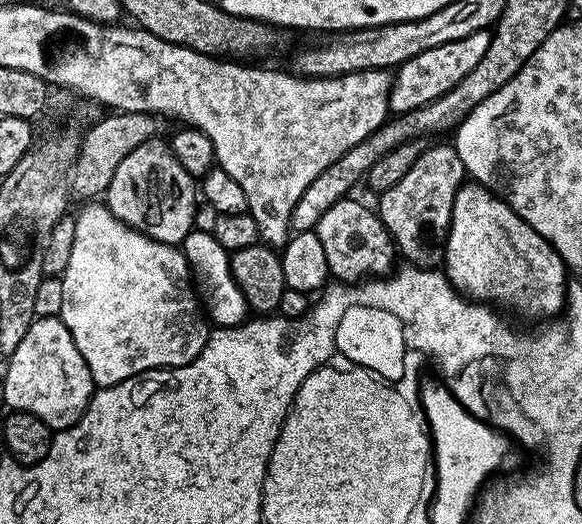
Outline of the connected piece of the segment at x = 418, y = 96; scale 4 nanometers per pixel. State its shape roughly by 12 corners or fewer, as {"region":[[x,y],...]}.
{"region":[[489,30],[396,67],[394,115],[455,88],[487,53]]}

